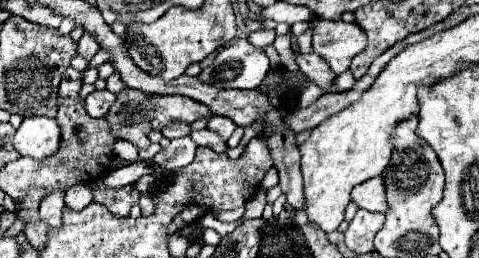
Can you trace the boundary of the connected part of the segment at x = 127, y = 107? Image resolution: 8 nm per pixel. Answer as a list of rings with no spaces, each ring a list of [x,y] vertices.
[[[126,87],[116,95],[116,101],[108,109],[108,115],[104,119],[114,135],[118,133],[116,137],[126,139],[140,149],[148,149],[148,133],[152,131],[152,109],[154,103],[144,91]]]

